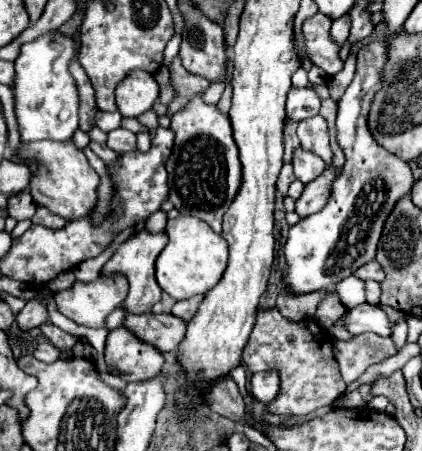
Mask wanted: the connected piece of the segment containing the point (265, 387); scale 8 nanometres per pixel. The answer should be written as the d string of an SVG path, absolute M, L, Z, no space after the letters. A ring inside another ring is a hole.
M258 372L250 380L252 394L260 402L272 402L280 394L280 372Z

